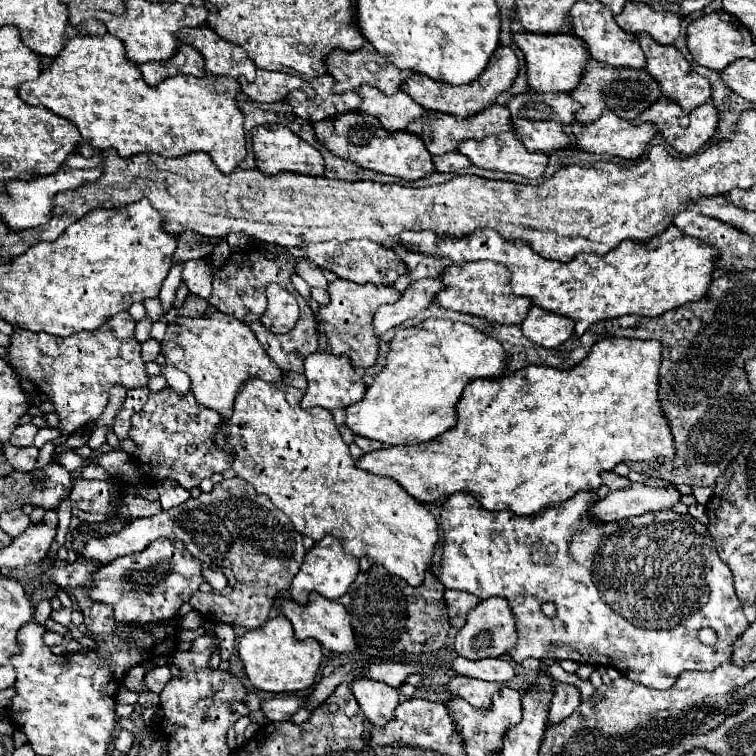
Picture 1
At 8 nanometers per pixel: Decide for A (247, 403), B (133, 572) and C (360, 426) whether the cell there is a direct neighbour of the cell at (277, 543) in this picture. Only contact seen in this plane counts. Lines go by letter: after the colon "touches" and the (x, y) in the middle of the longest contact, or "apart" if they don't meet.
A: touches (271, 502)
B: touches (140, 550)
C: apart

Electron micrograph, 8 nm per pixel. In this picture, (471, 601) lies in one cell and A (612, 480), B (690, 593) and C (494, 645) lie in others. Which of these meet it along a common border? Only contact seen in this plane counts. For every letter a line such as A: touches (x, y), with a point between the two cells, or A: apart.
A: apart
B: touches (464, 590)
C: touches (467, 613)

